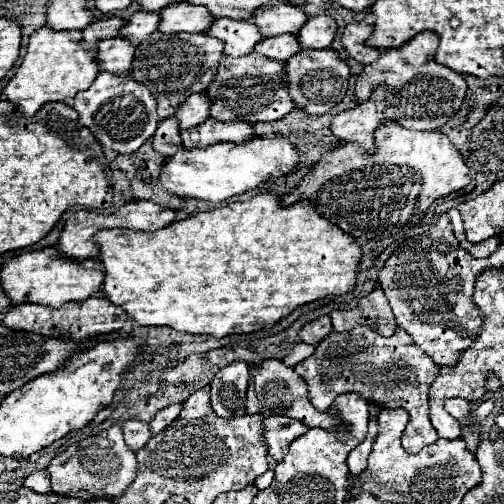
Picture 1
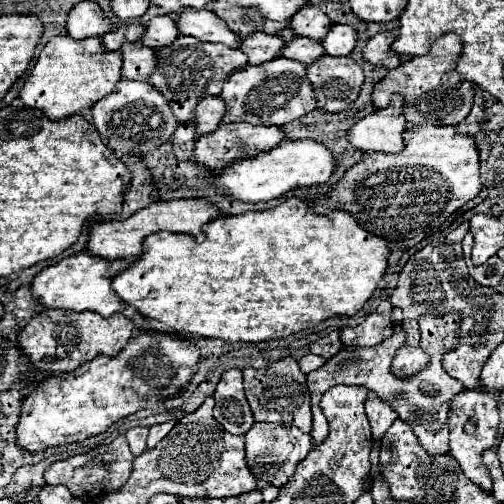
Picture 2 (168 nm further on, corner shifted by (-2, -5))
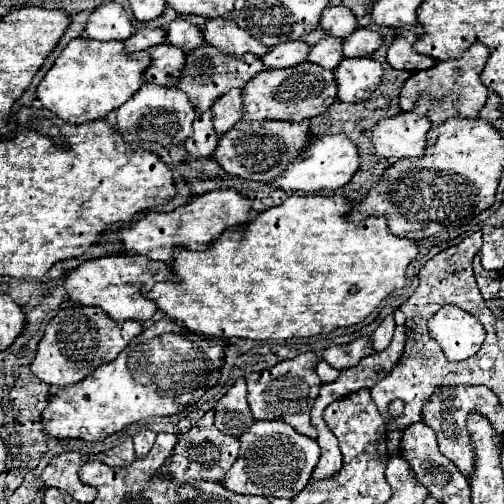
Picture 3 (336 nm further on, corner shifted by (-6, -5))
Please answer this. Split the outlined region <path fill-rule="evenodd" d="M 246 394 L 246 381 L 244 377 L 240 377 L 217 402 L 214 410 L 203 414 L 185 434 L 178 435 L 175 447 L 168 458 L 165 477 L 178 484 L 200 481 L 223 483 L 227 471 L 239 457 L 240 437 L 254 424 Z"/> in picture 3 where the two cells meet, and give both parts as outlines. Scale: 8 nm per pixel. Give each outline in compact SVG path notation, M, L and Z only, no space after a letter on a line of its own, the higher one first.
M240 377L217 402L214 409L214 424L218 430L237 439L254 424L246 394L246 381L244 377Z
M209 410L197 423L189 428L185 434L178 435L175 447L172 450L168 464L166 465L165 477L169 477L178 484L188 484L200 481L223 483L227 471L239 457L240 439L229 436L218 430L214 424L215 411Z

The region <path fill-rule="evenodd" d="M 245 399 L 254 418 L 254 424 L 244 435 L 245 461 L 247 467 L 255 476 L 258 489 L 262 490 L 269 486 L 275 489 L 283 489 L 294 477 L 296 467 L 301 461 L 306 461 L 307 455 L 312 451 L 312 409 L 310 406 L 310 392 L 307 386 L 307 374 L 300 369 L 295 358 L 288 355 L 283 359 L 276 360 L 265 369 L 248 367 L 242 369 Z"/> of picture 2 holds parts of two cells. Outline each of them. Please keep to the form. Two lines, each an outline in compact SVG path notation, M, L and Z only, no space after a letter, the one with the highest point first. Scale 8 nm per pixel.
M287 355L265 369L248 367L242 369L242 373L245 399L251 407L254 422L297 426L305 433L311 432L312 409L307 374L303 373L295 358Z
M254 422L244 435L244 448L247 467L255 476L258 489L269 486L283 489L294 477L296 467L301 461L306 461L307 455L312 451L312 436L297 426Z

